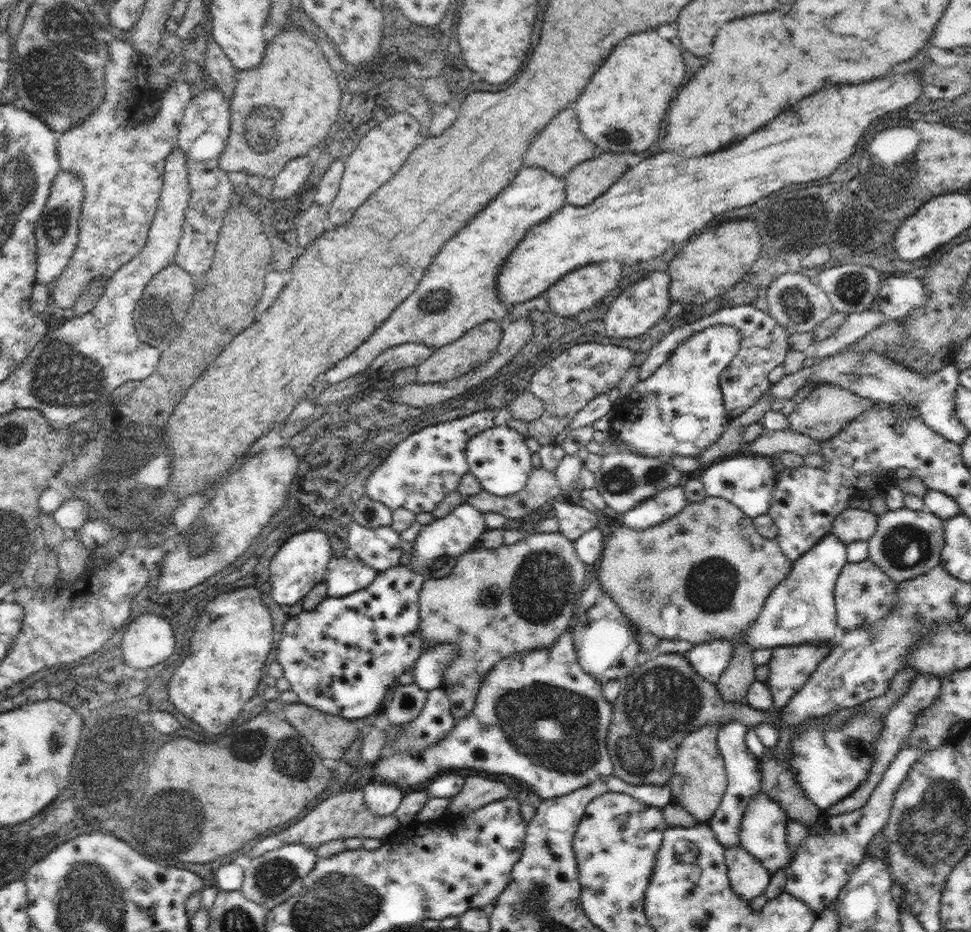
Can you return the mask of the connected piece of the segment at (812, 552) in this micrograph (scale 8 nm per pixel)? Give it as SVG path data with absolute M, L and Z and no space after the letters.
M833 533L826 534L793 562L790 574L770 592L760 616L746 630L746 643L753 649L802 644L824 644L833 649L837 626L834 589L847 562L847 545Z

